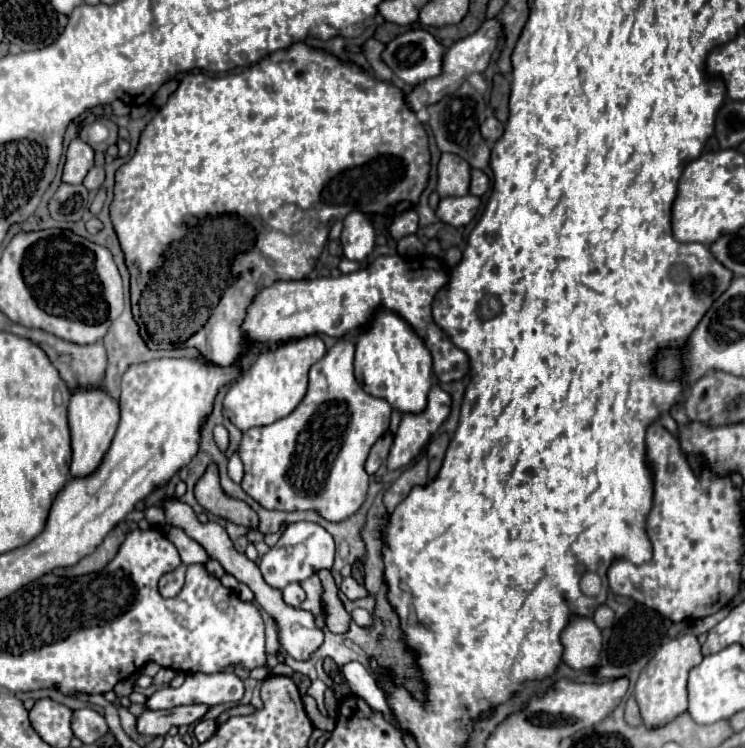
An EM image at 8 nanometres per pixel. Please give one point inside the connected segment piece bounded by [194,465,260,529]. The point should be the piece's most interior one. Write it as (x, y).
(209, 494)

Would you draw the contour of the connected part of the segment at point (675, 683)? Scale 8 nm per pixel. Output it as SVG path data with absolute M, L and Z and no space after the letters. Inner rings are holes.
M686 633L664 643L656 651L656 655L646 663L646 667L640 671L640 677L636 681L634 697L640 705L640 715L648 729L662 727L688 711L688 693L686 693L688 671L696 667L700 661L702 661L700 643L694 633Z

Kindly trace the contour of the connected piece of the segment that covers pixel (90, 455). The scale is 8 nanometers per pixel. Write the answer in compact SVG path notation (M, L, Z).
M76 389L70 397L68 405L68 425L72 433L72 463L70 463L70 475L92 475L96 467L100 467L100 459L104 459L116 427L120 421L120 409L118 403L106 393L106 391L82 391Z

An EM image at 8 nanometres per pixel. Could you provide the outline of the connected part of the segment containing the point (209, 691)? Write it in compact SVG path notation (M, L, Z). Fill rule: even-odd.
M224 671L214 675L188 673L182 687L162 687L148 697L144 709L172 709L180 705L202 703L208 707L238 703L244 695L244 683L238 675Z

